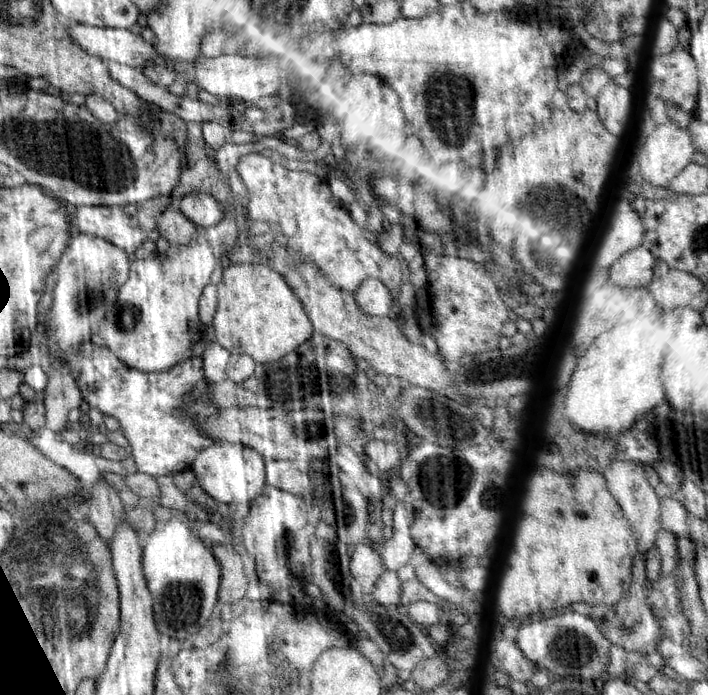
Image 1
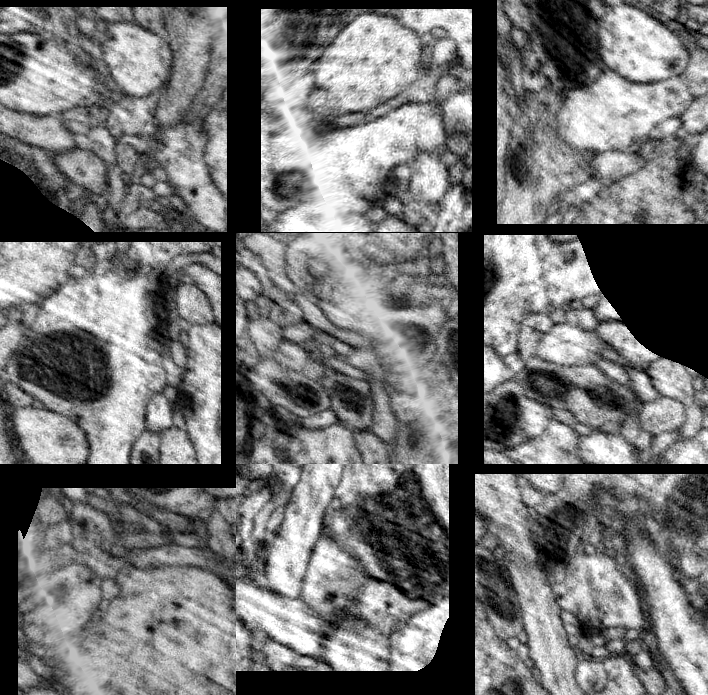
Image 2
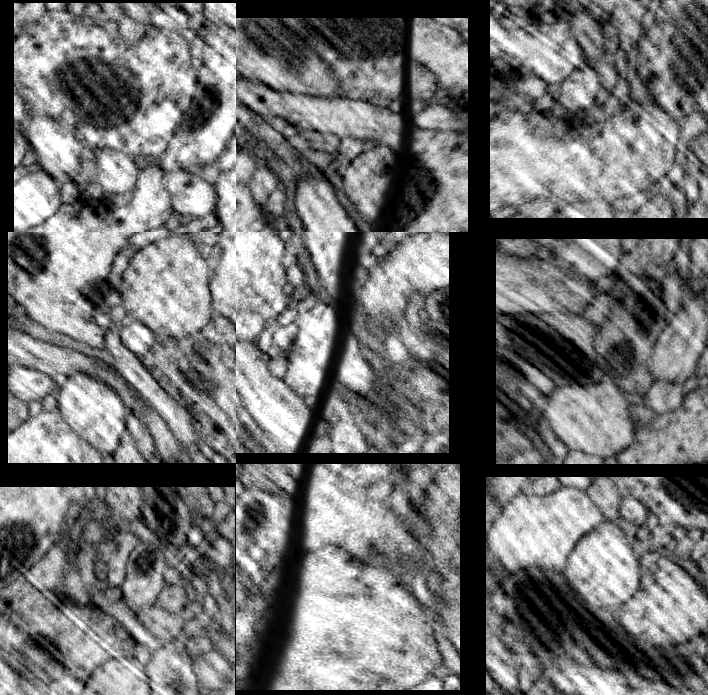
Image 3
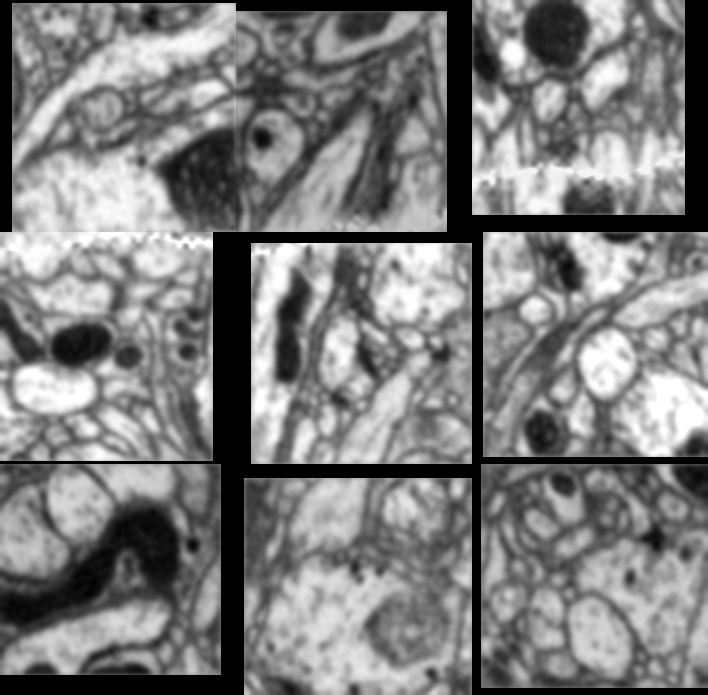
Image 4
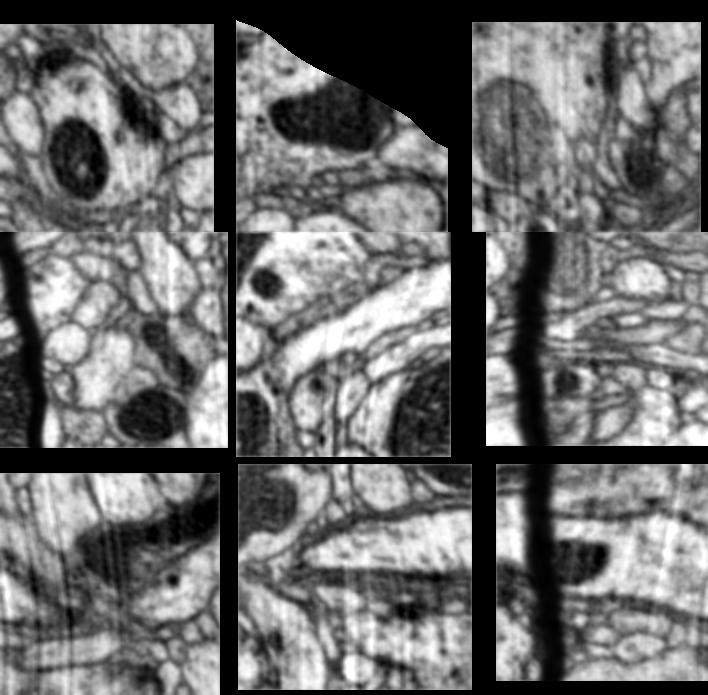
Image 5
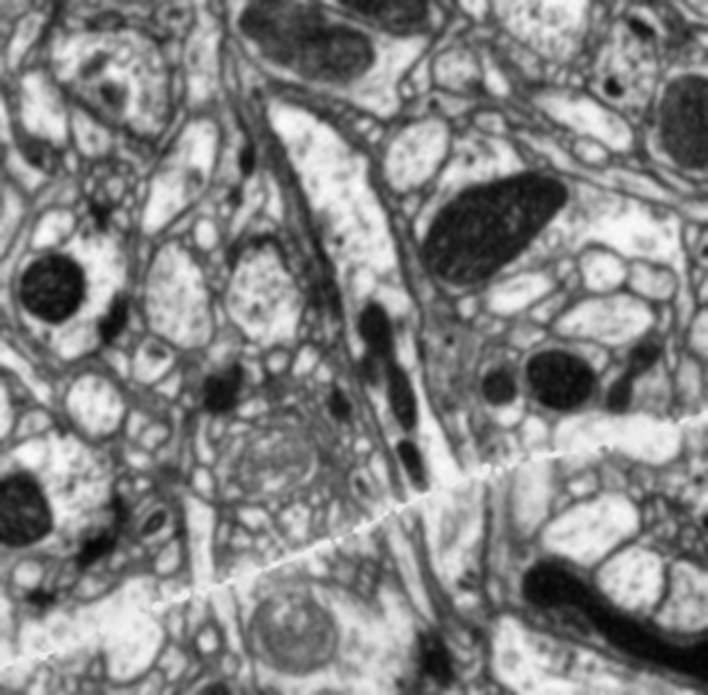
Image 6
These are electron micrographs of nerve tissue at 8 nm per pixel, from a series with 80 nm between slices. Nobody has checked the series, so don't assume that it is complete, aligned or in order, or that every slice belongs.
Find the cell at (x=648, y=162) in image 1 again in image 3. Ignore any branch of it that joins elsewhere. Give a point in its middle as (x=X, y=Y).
(x=683, y=341)

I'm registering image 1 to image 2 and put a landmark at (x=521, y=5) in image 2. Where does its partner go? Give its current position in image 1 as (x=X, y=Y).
(x=690, y=485)

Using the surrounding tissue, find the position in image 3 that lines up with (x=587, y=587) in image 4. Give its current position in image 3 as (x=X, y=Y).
(x=129, y=647)

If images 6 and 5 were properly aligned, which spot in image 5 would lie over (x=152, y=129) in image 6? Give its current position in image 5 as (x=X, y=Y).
(x=251, y=663)

